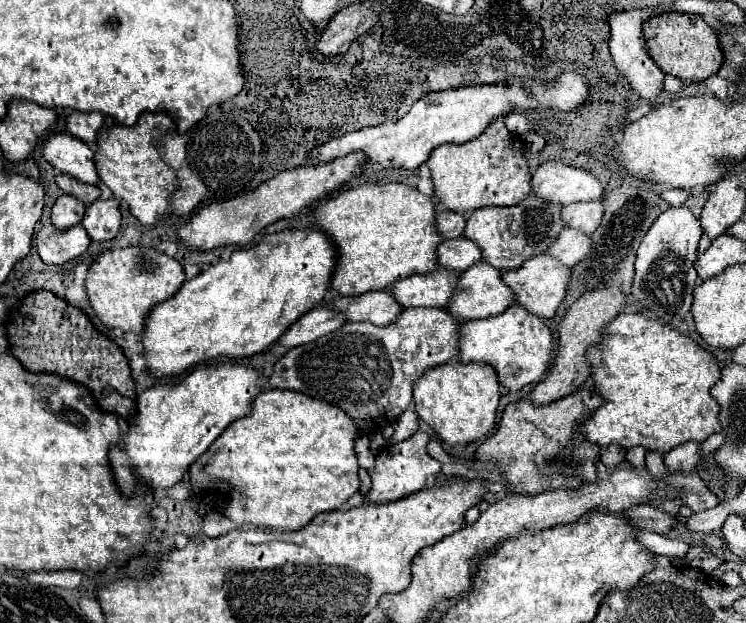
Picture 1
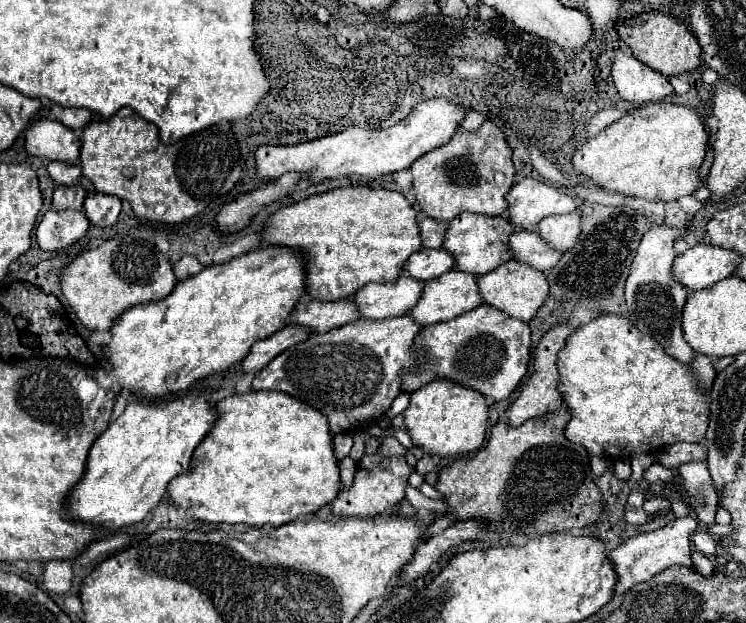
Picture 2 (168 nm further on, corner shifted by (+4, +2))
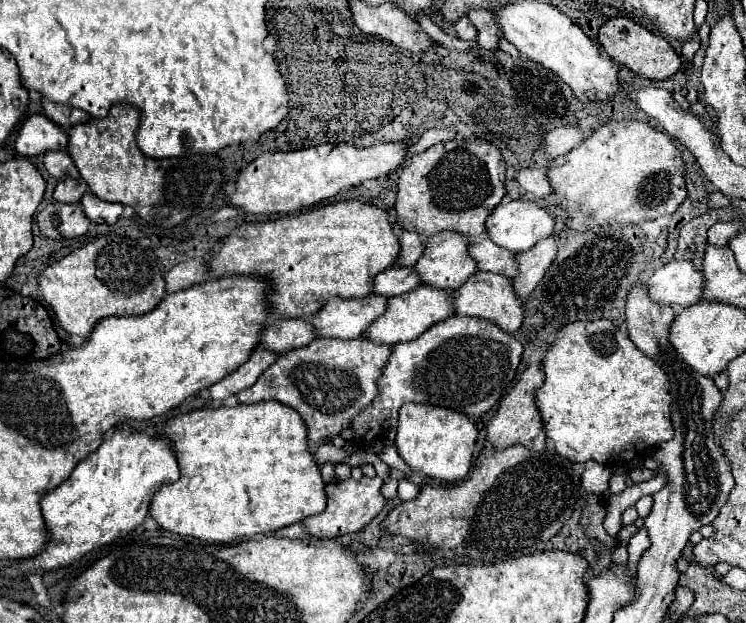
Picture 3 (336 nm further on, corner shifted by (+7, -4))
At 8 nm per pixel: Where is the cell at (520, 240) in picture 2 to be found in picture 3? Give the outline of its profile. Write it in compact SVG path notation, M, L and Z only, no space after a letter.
M490 239L474 241L472 245L468 245L468 253L476 261L476 267L480 271L498 273L498 275L504 275L510 279L518 273L518 265L514 261L516 255L510 253L508 249L494 245Z

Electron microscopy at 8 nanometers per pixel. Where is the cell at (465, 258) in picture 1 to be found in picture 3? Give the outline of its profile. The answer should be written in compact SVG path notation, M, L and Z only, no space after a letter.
M388 267L374 277L372 293L382 295L382 297L396 297L396 295L408 293L416 287L420 287L420 279L418 279L418 273L414 269Z

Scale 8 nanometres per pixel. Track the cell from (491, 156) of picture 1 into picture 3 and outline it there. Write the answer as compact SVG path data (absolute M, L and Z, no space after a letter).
M438 143L418 153L398 177L396 215L404 231L432 237L442 231L456 231L464 237L478 237L486 231L484 221L506 195L504 161L490 143Z

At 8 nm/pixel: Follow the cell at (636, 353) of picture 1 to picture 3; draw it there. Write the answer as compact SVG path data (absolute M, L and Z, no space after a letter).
M574 321L564 325L542 359L542 371L544 383L536 391L536 407L544 423L544 433L554 443L556 453L572 463L586 463L590 459L602 465L626 463L626 451L630 461L640 451L648 451L656 443L674 437L666 373L650 357L634 349L628 335L612 321Z

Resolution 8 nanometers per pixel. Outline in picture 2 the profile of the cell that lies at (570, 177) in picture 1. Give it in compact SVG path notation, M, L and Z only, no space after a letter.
M523 177L507 193L509 219L521 229L535 229L535 225L547 215L571 213L577 209L577 199L565 189L553 187L535 177Z

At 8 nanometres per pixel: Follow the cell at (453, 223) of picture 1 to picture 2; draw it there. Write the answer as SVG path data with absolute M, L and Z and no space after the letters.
M429 217L421 219L421 239L423 239L423 247L431 247L437 249L443 245L445 239L445 229L447 223L445 221L435 221Z

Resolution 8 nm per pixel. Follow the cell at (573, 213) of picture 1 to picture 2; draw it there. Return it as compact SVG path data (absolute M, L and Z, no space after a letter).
M571 211L569 215L549 215L539 223L539 235L545 237L555 249L567 251L581 237L581 211Z

